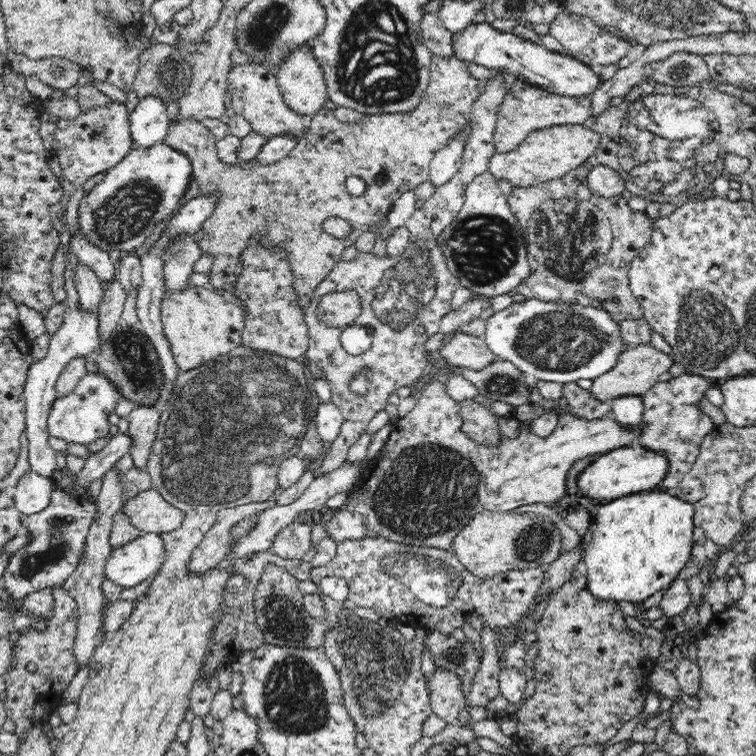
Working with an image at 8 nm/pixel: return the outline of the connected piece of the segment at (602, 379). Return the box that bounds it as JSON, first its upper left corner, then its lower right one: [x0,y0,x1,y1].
[586,345,672,402]

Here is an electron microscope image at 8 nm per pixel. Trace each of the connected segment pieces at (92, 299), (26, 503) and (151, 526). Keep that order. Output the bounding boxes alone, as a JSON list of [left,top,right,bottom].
[[73,265,105,313],[14,471,54,516],[119,489,184,534]]

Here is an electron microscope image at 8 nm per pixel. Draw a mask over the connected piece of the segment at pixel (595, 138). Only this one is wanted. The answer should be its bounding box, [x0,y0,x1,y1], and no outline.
[488,125,600,188]

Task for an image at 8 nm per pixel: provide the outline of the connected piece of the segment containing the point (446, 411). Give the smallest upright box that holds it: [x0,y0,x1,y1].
[342,380,638,550]

